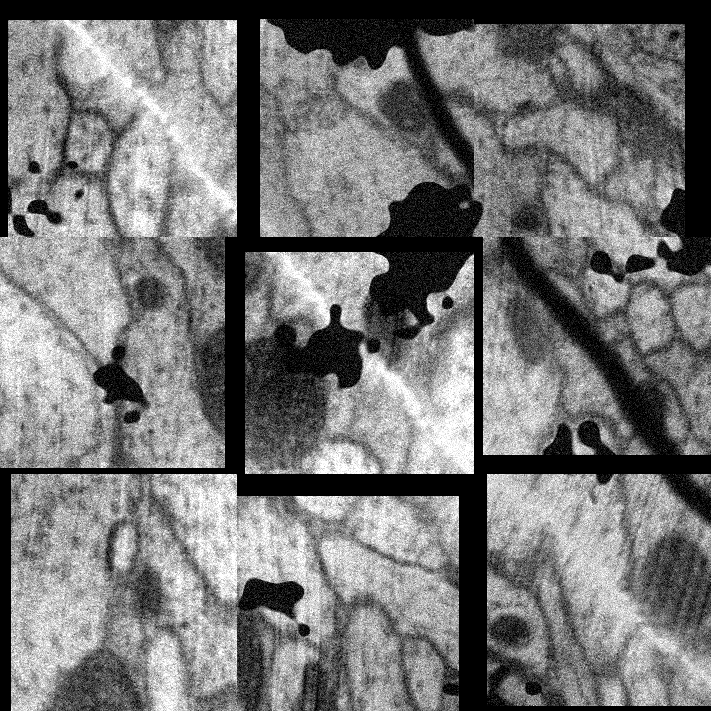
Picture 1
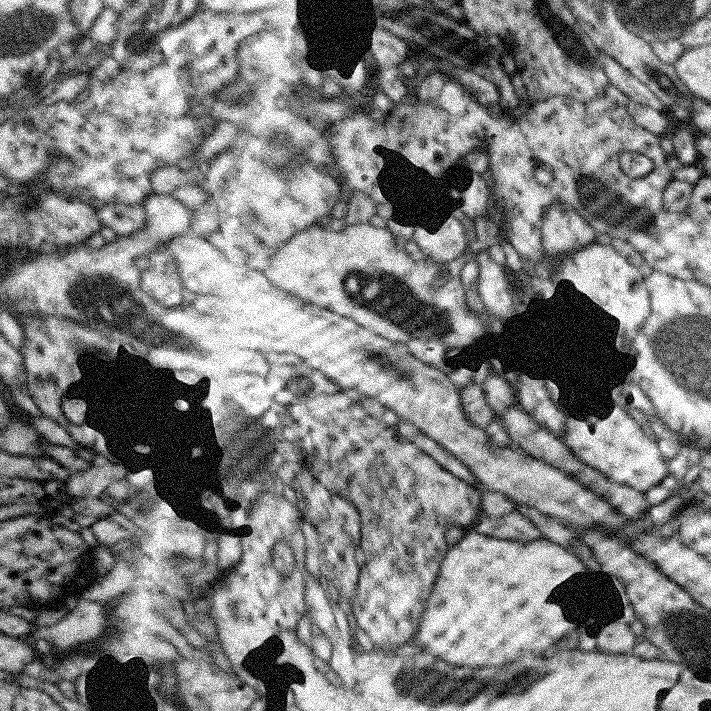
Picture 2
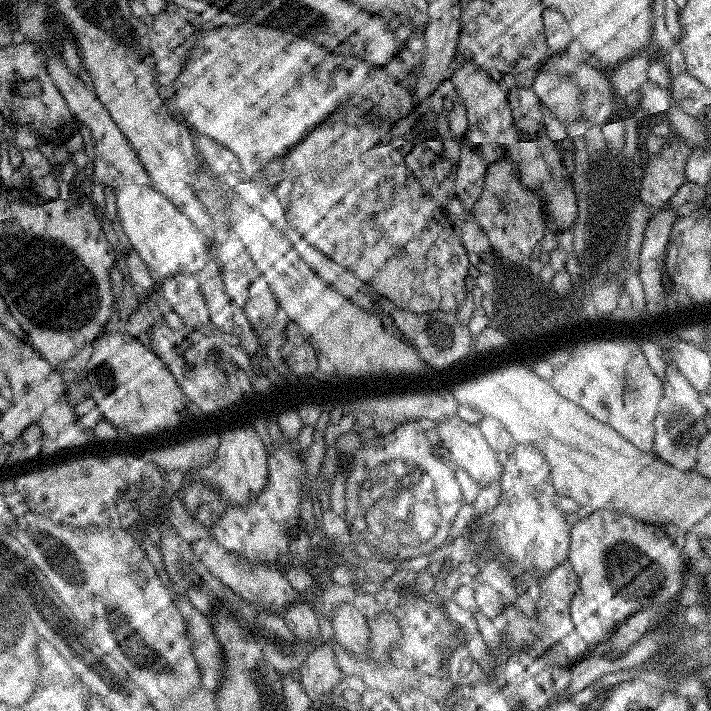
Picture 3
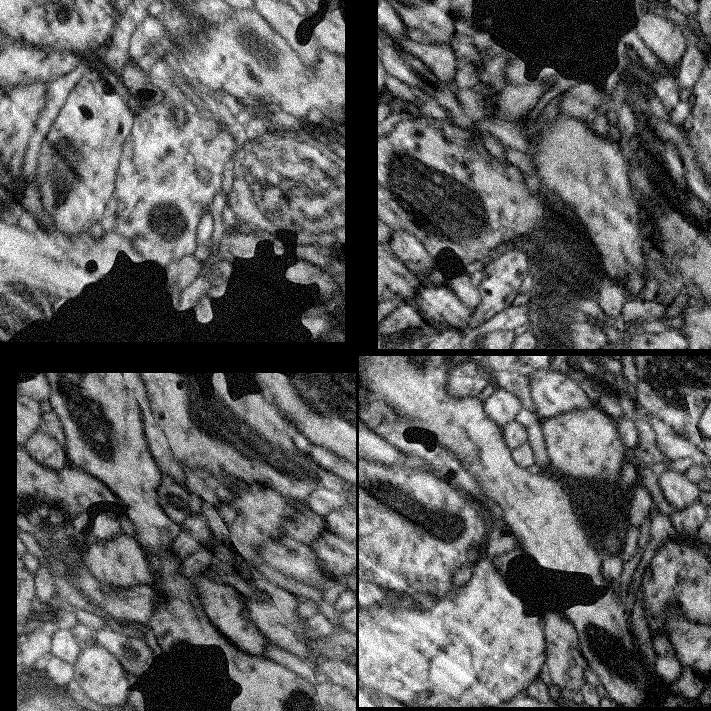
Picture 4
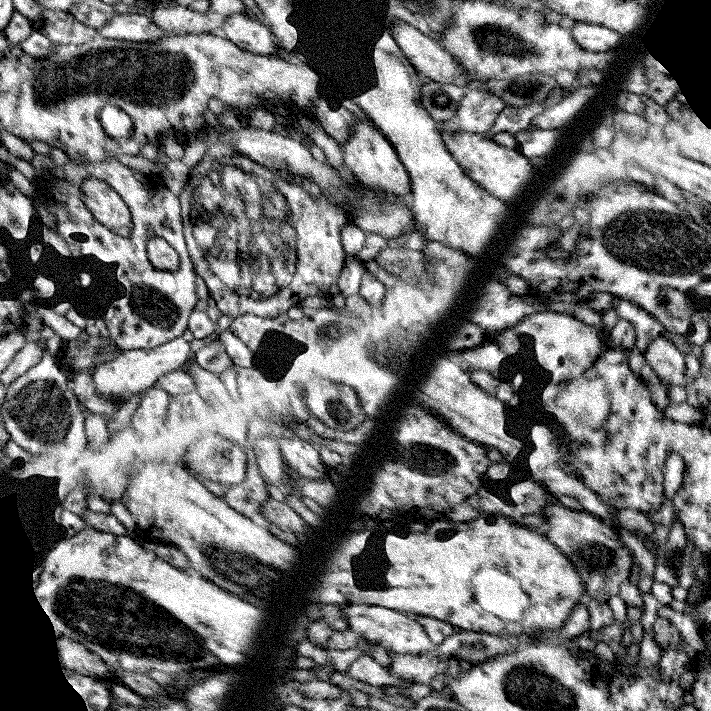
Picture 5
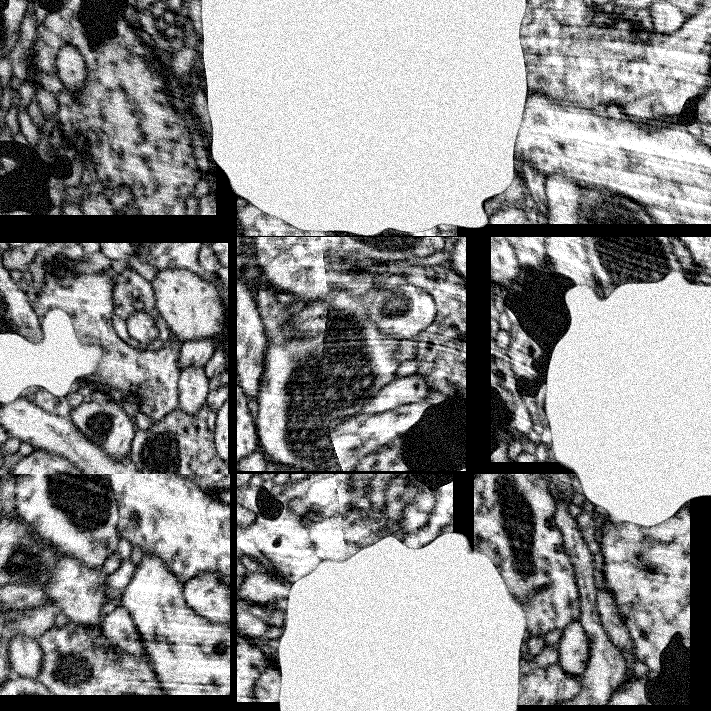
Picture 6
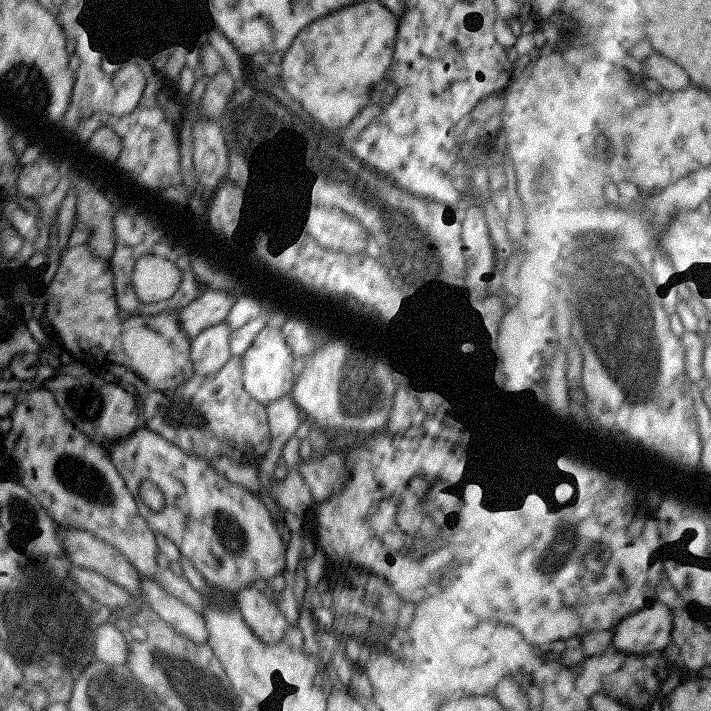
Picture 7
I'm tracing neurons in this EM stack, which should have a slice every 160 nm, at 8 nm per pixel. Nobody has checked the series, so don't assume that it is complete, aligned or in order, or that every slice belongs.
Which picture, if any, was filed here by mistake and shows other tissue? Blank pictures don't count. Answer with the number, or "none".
1

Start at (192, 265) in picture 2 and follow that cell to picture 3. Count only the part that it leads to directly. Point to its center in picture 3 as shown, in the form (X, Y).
(466, 444)

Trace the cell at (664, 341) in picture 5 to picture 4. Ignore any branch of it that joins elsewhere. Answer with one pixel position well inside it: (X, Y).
(680, 492)

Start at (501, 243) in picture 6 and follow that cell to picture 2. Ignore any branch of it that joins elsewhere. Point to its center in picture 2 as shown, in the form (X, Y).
(254, 391)

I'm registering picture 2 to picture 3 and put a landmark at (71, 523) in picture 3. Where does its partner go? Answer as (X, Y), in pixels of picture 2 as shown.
(586, 95)

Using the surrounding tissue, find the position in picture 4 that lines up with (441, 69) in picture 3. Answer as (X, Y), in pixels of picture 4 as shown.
(684, 318)

